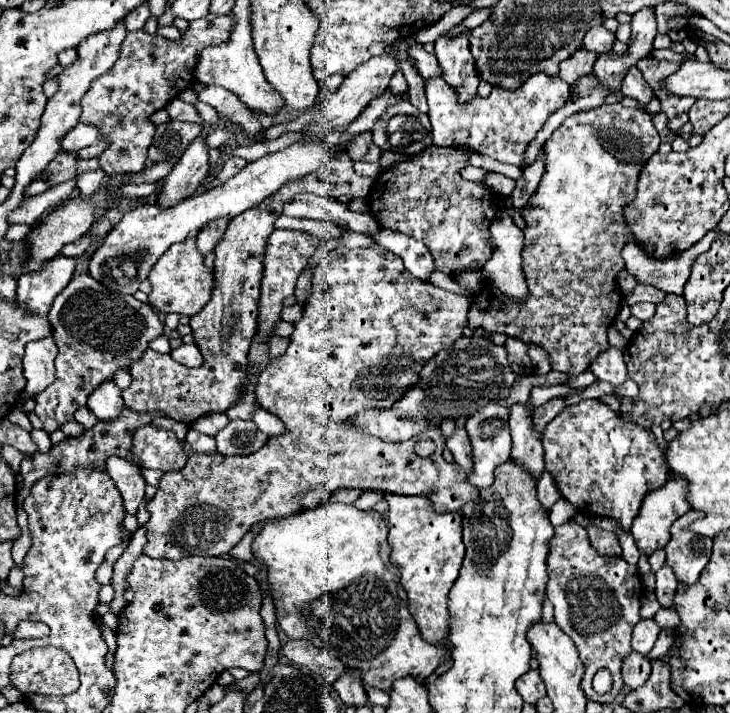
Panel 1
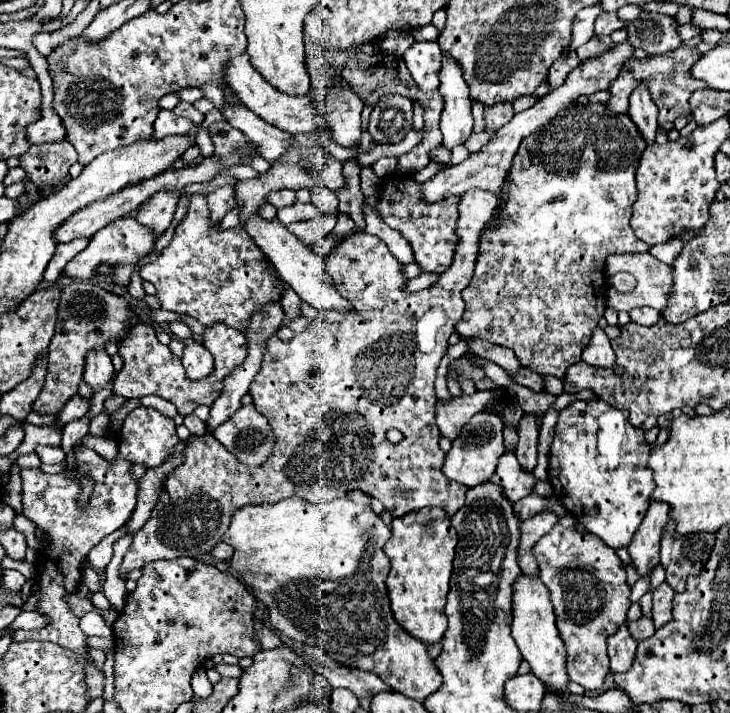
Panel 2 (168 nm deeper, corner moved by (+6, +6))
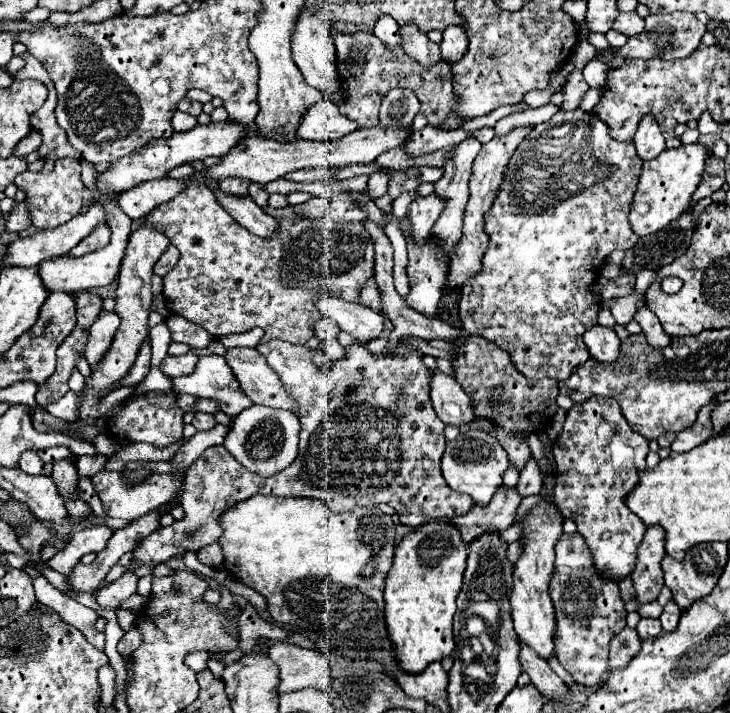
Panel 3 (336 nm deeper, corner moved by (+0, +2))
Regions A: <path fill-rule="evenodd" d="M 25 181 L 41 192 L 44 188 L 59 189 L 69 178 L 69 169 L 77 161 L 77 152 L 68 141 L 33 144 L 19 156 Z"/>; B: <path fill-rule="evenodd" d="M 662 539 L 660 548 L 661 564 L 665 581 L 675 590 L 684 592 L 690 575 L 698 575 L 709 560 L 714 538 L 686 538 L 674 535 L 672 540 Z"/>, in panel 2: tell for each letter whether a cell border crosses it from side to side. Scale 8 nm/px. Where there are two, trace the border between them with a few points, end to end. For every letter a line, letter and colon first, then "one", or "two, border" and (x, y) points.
A: one
B: one

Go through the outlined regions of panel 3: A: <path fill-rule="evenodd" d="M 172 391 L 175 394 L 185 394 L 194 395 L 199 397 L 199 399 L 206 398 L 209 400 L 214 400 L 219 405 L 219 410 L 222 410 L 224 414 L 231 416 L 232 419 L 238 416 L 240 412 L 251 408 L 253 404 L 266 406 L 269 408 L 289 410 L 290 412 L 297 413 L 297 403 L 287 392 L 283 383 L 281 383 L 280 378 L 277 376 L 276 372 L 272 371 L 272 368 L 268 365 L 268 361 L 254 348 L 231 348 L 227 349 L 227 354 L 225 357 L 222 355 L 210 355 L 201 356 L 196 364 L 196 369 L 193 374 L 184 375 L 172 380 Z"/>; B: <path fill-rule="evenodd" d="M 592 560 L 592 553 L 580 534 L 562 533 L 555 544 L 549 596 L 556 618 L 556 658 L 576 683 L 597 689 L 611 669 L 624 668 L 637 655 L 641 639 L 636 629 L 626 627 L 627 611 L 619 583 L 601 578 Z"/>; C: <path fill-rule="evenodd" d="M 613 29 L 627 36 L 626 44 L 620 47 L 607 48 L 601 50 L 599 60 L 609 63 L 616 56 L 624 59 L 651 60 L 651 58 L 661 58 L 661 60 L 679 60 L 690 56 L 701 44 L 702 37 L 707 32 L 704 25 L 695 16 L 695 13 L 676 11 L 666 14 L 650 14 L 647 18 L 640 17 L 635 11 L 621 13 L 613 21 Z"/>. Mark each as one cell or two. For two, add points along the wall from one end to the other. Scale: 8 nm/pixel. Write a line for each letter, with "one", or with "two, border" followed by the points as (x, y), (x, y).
A: two, border (225, 357), (225, 362), (239, 382), (240, 389), (253, 403)
B: two, border (627, 627), (623, 627), (608, 643), (608, 667), (610, 669)
C: two, border (645, 19), (643, 30), (628, 38)

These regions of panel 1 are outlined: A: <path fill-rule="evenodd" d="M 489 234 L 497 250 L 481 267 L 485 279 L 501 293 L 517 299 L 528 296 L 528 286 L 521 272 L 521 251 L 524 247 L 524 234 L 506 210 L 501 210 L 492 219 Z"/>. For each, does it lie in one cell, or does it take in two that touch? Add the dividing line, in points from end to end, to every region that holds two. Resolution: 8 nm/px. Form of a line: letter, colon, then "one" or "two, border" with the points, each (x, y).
A: one

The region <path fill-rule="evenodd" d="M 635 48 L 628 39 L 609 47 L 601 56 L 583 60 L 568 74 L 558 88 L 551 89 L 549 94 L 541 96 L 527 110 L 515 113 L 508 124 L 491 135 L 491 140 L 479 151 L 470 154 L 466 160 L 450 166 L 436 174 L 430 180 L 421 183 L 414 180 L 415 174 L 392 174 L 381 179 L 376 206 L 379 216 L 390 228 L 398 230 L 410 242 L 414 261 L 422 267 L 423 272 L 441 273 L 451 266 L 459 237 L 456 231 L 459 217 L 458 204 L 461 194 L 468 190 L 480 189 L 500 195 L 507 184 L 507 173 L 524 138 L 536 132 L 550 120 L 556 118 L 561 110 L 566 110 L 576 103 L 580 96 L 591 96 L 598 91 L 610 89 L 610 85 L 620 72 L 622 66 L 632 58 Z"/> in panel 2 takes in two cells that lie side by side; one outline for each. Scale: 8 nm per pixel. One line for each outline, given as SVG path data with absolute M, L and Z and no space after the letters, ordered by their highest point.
M626 39L624 42L615 44L613 48L606 49L601 56L579 62L560 87L551 89L549 94L541 96L527 110L515 113L508 124L491 135L491 140L479 152L470 154L460 164L450 166L422 183L422 194L425 201L428 201L428 203L438 202L444 198L461 195L474 189L487 190L497 195L502 194L507 184L507 173L510 173L511 163L522 140L542 128L543 125L548 124L553 118L556 118L561 110L566 110L572 103L576 103L580 96L586 94L590 97L591 94L598 91L610 89L610 85L618 78L622 66L632 58L634 51L635 48L631 47L631 42Z
M393 173L385 176L385 179L381 179L376 208L383 222L390 228L398 230L410 242L414 261L419 264L419 267L422 267L422 271L441 273L451 266L455 256L455 248L458 246L459 237L456 228L459 217L458 204L460 203L461 195L453 195L438 202L428 203L422 194L422 183L414 180L414 176L415 174Z

